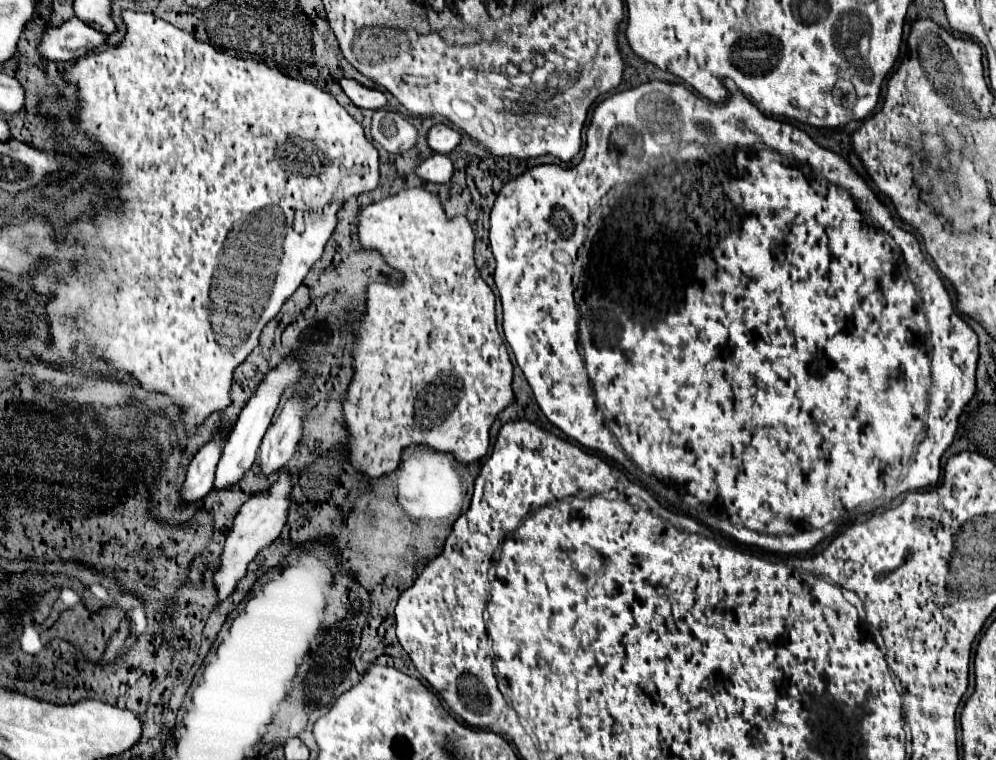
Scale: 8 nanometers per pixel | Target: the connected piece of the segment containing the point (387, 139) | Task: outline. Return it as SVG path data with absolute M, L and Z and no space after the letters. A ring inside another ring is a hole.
M380 108L372 120L372 138L388 152L406 152L416 146L418 130L400 112Z

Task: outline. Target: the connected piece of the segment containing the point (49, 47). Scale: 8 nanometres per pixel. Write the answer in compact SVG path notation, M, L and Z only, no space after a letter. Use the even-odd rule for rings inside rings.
M72 18L62 26L52 26L46 30L40 42L40 54L52 62L72 62L94 48L106 48L108 36L80 18Z

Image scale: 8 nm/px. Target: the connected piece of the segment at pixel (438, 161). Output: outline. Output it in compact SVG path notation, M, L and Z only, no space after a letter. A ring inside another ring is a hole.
M434 154L430 158L426 158L418 168L416 168L416 174L428 182L434 182L434 184L446 184L450 182L452 174L454 174L454 164L448 156L444 154Z

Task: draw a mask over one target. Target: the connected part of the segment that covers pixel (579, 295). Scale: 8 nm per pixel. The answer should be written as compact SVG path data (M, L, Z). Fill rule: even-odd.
M654 80L608 96L594 108L588 126L586 152L578 164L538 164L502 186L490 214L490 246L496 256L494 282L504 306L504 336L544 416L568 438L574 438L588 450L602 452L618 464L626 464L630 458L634 466L626 472L644 482L642 486L662 502L674 508L686 508L676 512L722 530L742 544L760 546L768 552L810 552L826 538L824 530L818 528L838 520L844 512L872 500L881 503L878 500L880 496L884 496L884 500L892 500L910 490L936 486L940 478L940 458L954 442L960 412L964 412L964 406L976 394L976 366L980 358L978 336L954 310L952 298L939 272L927 258L918 236L896 224L890 208L876 196L870 182L860 176L844 156L822 148L804 130L788 122L762 116L758 108L744 94L740 94L740 90L732 92L728 102L714 104L690 92L684 84ZM614 134L616 142L630 142L630 146L614 144ZM707 142L715 142L715 154L723 161L726 174L720 174L720 178L712 178L712 146ZM622 152L628 152L638 160L656 160L658 168L646 168L646 172L634 170L628 178L620 180L624 176L620 174ZM648 270L652 272L652 294L644 294L644 298L636 302L636 316L640 314L642 322L632 322L628 314L632 314L634 298L642 296L644 286L648 286Z

